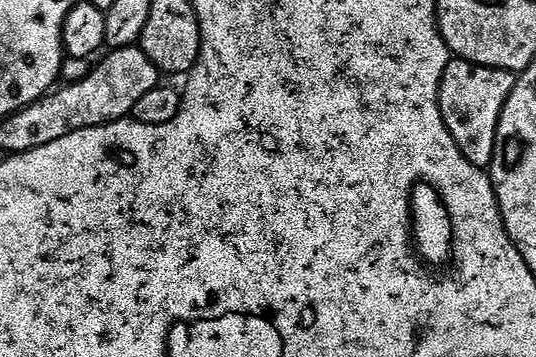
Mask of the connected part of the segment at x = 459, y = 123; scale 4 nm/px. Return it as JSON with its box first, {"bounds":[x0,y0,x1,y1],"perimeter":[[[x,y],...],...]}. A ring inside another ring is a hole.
{"bounds":[439,58,516,169],"perimeter":[[[458,58],[449,61],[443,71],[439,87],[441,118],[449,134],[453,134],[461,154],[465,154],[473,166],[490,169],[501,110],[509,94],[513,94],[516,79],[516,73],[504,68],[490,68]]]}

